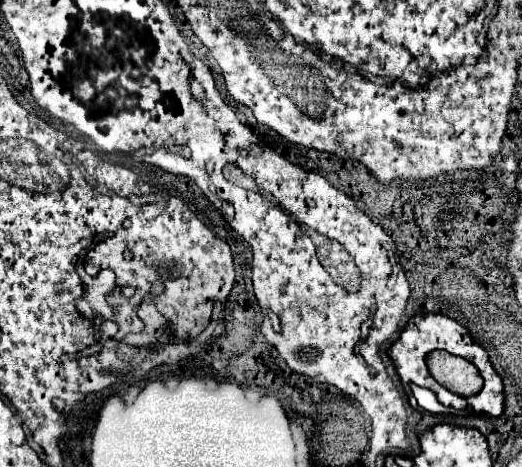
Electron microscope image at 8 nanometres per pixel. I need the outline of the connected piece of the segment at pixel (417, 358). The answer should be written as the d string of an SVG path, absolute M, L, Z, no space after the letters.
M419 313L419 315L413 315L413 317L409 319L409 323L405 325L405 329L399 333L399 339L389 347L387 355L391 357L391 361L393 361L395 369L397 369L397 375L401 377L403 383L409 383L409 381L411 381L411 383L415 383L415 385L419 385L419 387L431 389L431 391L437 393L437 397L439 397L439 401L441 401L443 405L453 407L455 395L453 395L451 391L439 387L439 385L435 383L435 379L429 375L427 367L425 367L425 355L427 355L429 351L433 351L433 349L449 349L451 353L461 355L463 359L473 361L475 365L479 365L479 373L481 373L481 375L493 375L493 391L503 391L501 377L499 377L499 375L495 373L495 369L491 367L485 349L469 337L469 333L467 333L467 329L465 329L463 325L459 325L455 319L449 319L449 317L445 317L445 315L437 315L437 313Z

